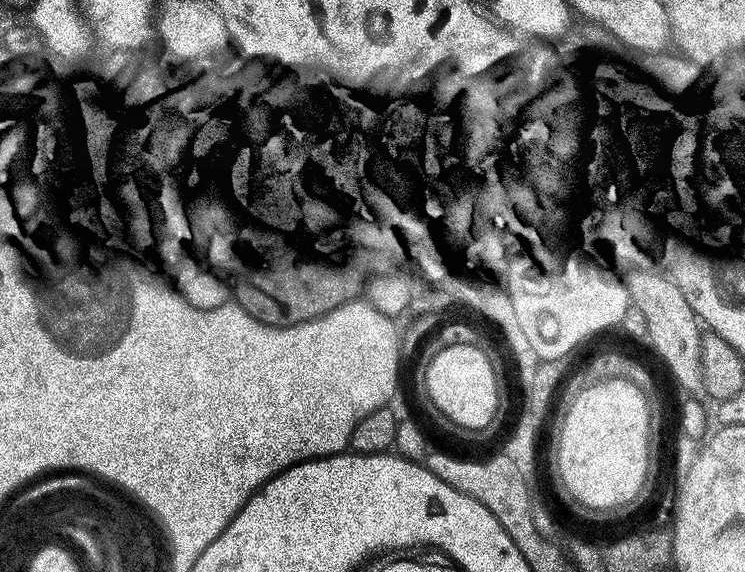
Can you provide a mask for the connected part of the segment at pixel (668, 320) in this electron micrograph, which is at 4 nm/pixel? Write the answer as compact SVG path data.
M650 268L631 269L626 276L628 286L628 299L630 303L643 311L645 321L647 321L648 332L646 340L651 344L653 350L660 356L666 364L675 380L691 395L699 395L704 388L701 372L701 335L702 325L690 307L690 302L686 302L682 290L677 286L675 279L671 275L663 276L663 271Z

